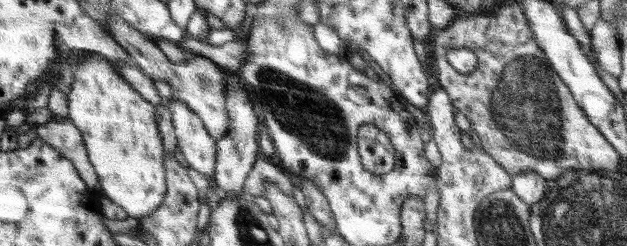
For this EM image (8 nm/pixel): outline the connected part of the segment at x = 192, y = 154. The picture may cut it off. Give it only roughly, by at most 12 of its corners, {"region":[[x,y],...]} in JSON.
{"region":[[181,99],[168,104],[179,150],[191,168],[209,179],[210,212],[215,192],[215,139]]}

